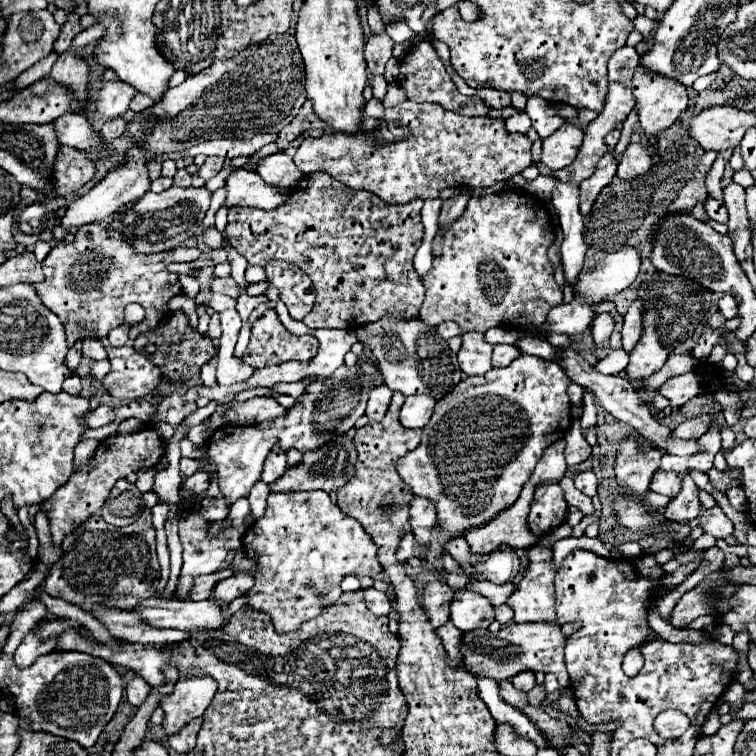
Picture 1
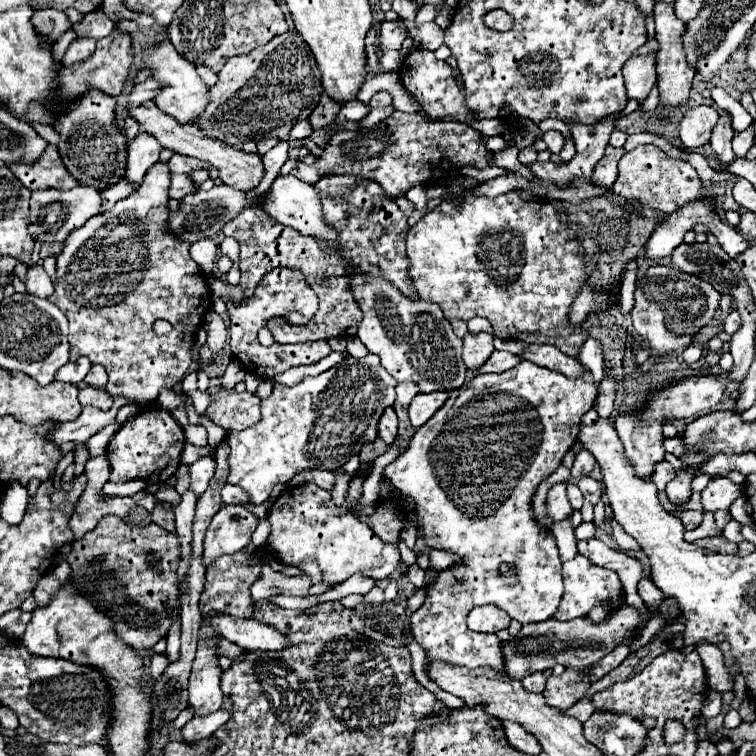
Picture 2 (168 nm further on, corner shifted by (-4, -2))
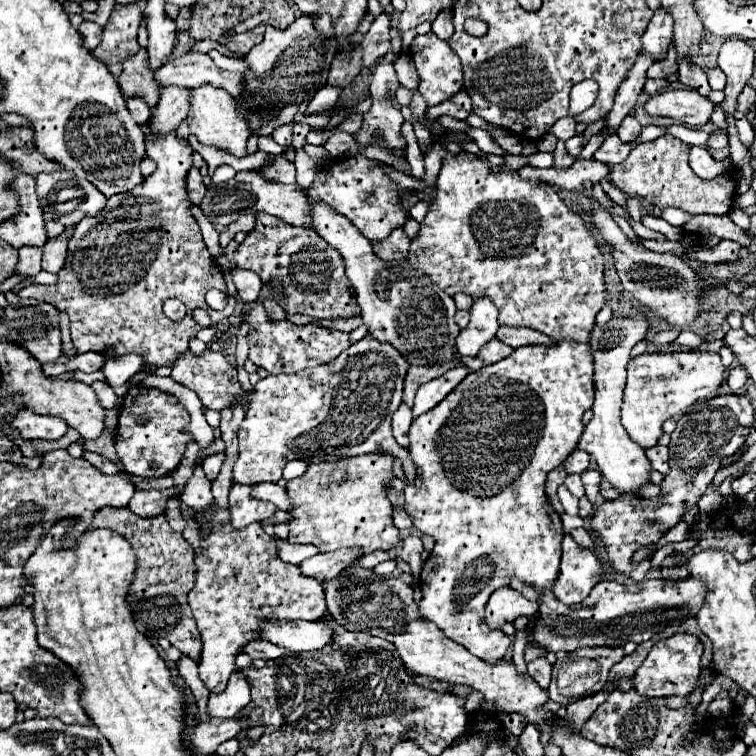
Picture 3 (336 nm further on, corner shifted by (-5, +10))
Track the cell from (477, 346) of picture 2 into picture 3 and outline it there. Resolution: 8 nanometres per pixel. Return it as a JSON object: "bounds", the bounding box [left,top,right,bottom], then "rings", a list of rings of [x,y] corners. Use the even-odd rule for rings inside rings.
{"bounds":[455,298,499,356],"rings":[[[477,298],[471,306],[471,322],[455,340],[455,348],[461,356],[477,356],[481,346],[485,346],[499,328],[497,308],[489,298]]]}

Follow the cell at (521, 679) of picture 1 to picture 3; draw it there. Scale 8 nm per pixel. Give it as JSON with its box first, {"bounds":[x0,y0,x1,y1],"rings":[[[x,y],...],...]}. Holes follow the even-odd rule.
{"bounds":[529,656,553,690],"rings":[[[543,656],[543,658],[537,658],[537,660],[533,660],[531,664],[529,664],[529,676],[541,686],[541,688],[545,688],[547,690],[547,686],[549,686],[549,680],[551,680],[551,670],[553,670],[553,666],[549,664],[549,660]]]}

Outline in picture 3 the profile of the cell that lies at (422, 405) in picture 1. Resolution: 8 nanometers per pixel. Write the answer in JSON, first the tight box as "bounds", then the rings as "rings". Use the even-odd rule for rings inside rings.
{"bounds":[413,366,469,416],"rings":[[[457,366],[449,372],[445,372],[445,376],[439,376],[427,384],[423,384],[415,396],[415,404],[413,404],[413,416],[421,416],[425,412],[429,412],[431,408],[435,408],[449,392],[453,392],[457,388],[457,384],[469,374],[467,366]]]}

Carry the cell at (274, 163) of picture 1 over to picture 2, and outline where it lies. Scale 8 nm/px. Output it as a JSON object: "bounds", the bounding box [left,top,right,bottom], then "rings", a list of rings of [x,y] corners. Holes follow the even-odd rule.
{"bounds":[130,100,264,192],"rings":[[[152,100],[144,102],[140,108],[130,110],[130,116],[140,122],[144,132],[156,136],[158,142],[162,144],[162,148],[170,148],[178,154],[192,156],[198,160],[210,160],[210,164],[214,164],[218,168],[218,176],[222,178],[222,182],[228,186],[234,186],[236,190],[244,190],[244,192],[252,190],[264,178],[264,162],[262,162],[260,154],[246,154],[242,150],[234,150],[232,146],[228,146],[220,140],[212,140],[212,138],[204,136],[204,132],[200,132],[200,128],[196,128],[192,124],[186,124],[186,126],[176,124],[176,120],[172,120],[172,116],[168,116],[166,112],[160,112],[160,108]]]}

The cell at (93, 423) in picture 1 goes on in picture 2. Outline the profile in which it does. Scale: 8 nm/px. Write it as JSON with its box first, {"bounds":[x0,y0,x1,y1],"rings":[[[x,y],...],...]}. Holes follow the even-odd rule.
{"bounds":[52,397,128,444],"rings":[[[124,397],[114,398],[113,406],[108,412],[98,410],[94,406],[84,406],[84,410],[80,412],[80,416],[76,420],[58,424],[52,440],[56,444],[64,444],[64,442],[70,442],[70,440],[84,444],[92,434],[96,434],[102,428],[106,428],[108,424],[112,424],[116,419],[119,408],[128,402],[128,399]]]}

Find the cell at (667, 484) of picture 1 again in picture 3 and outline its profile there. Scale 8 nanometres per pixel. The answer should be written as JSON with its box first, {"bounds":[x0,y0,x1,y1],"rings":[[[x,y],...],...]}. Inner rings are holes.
{"bounds":[645,444,669,474],"rings":[[[655,444],[653,448],[647,448],[645,452],[647,452],[647,458],[649,458],[653,470],[657,470],[661,474],[669,472],[669,450],[667,450],[667,446]]]}

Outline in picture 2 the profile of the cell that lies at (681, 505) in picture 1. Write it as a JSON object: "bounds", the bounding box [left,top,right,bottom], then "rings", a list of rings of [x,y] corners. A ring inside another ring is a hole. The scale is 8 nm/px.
{"bounds":[700,478,744,512],"rings":[[[716,478],[702,490],[700,504],[704,512],[716,512],[716,510],[728,510],[730,504],[744,494],[742,484],[734,484],[728,478]]]}

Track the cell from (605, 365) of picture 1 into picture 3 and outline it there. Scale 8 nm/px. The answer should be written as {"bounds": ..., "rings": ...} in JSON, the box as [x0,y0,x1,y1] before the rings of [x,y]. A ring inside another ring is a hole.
{"bounds":[672,331,703,349],"rings":[[[682,331],[672,344],[687,346],[690,349],[695,349],[703,342],[703,338],[691,331]]]}

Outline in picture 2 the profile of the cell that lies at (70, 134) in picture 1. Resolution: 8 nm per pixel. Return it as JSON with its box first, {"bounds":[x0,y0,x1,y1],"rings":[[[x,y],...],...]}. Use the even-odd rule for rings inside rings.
{"bounds":[28,122,60,146],"rings":[[[28,122],[48,143],[58,146],[60,134],[51,125],[40,124],[38,122]]]}

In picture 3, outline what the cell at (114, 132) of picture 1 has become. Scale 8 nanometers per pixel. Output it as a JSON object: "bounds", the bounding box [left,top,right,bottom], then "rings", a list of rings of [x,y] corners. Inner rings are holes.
{"bounds":[127,98,149,124],"rings":[[[127,98],[127,108],[133,116],[133,120],[137,120],[137,124],[145,124],[145,120],[149,118],[149,106],[145,106],[145,100],[141,98]]]}

